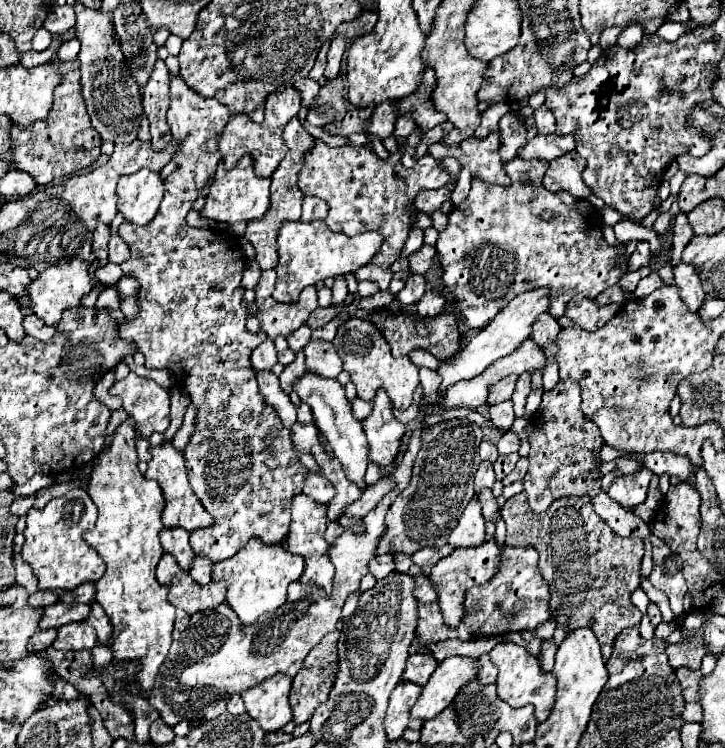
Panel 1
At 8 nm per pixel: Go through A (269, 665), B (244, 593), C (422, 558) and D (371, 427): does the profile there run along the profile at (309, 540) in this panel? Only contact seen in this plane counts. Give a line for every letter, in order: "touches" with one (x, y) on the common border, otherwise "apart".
A: touches (333, 572)
B: touches (298, 555)
C: apart
D: apart

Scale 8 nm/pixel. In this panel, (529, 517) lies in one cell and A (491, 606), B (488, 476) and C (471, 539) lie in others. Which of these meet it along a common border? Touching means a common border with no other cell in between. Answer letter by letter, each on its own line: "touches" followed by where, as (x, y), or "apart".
A: touches (539, 571)
B: apart
C: apart

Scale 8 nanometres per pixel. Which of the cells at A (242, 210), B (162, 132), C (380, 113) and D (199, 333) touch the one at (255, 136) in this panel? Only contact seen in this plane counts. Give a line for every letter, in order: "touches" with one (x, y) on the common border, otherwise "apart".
A: touches (253, 166)
B: apart
C: apart
D: touches (218, 140)

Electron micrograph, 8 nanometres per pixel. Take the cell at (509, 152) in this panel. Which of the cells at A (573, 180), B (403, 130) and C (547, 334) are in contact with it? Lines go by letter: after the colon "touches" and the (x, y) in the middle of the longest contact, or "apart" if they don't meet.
A: apart
B: apart
C: apart

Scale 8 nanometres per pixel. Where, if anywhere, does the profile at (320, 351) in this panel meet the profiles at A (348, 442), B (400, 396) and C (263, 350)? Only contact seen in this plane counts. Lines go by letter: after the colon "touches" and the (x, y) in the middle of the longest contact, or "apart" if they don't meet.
A: touches (321, 374)
B: touches (337, 354)
C: apart

